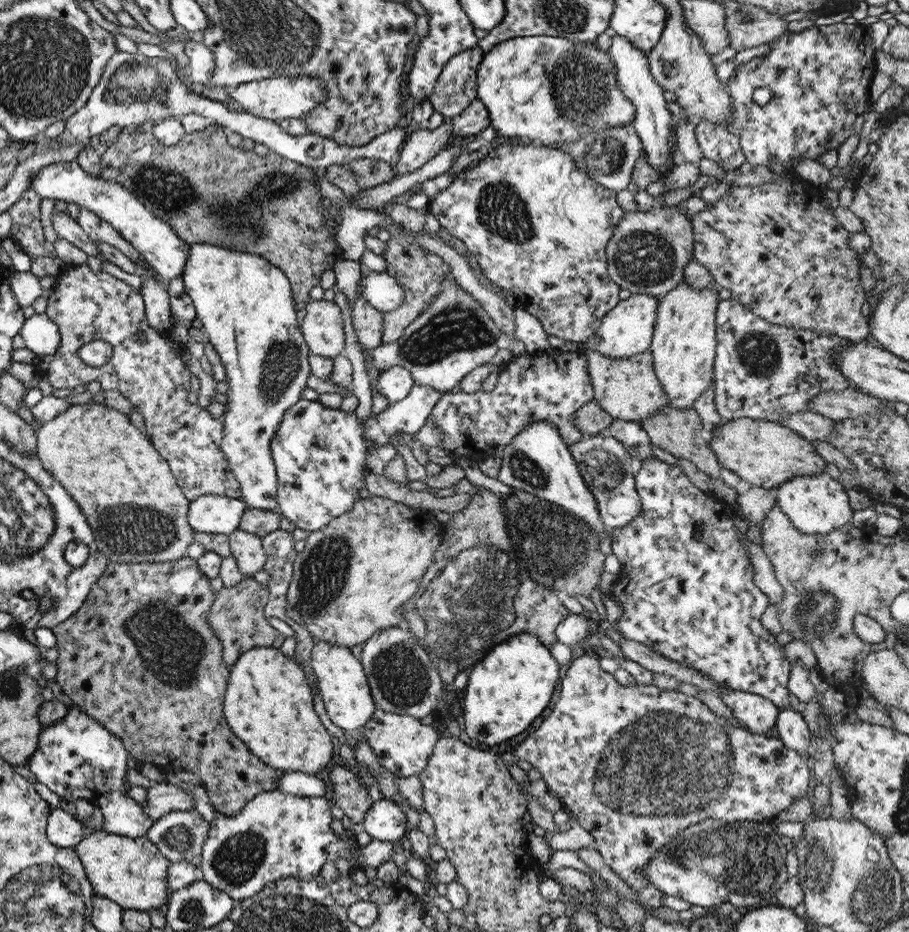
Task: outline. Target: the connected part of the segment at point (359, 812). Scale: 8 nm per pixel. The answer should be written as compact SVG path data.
M343 764L335 765L328 773L333 784L335 804L353 823L360 824L374 803L366 793L367 787L359 780L354 769Z

